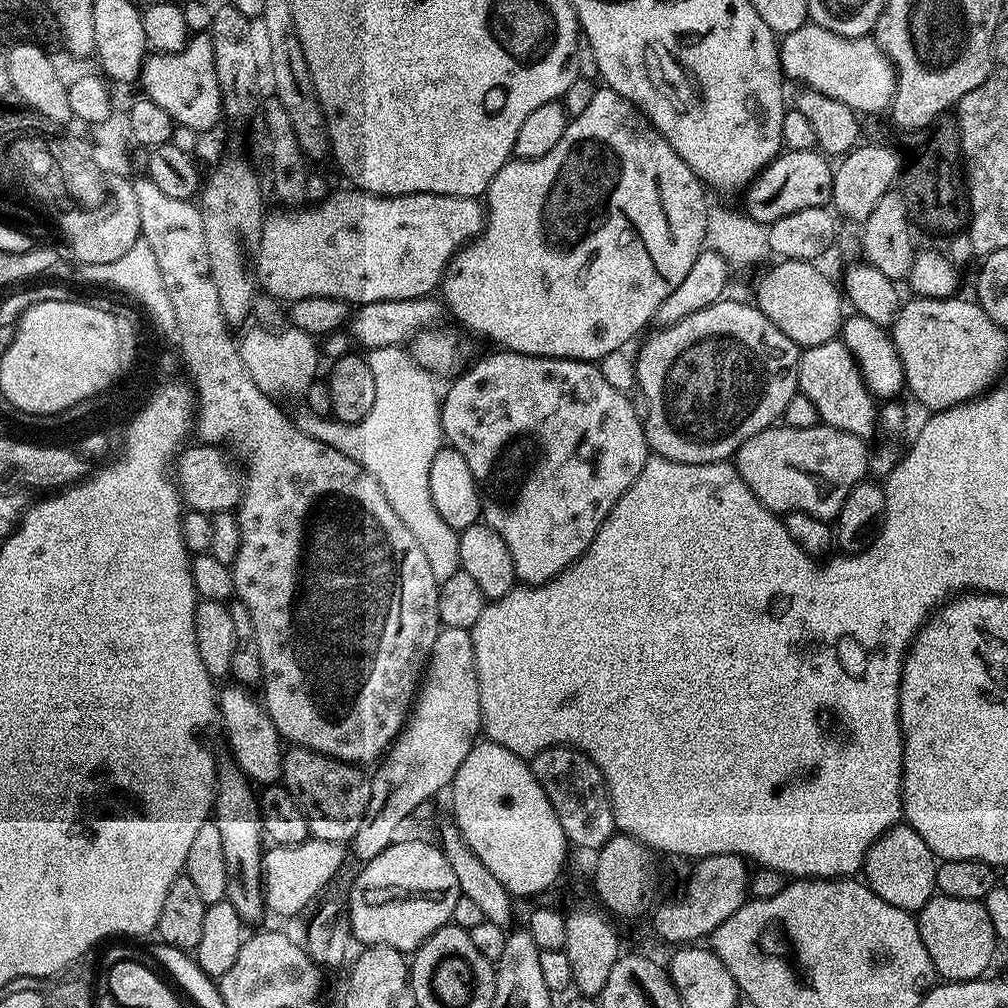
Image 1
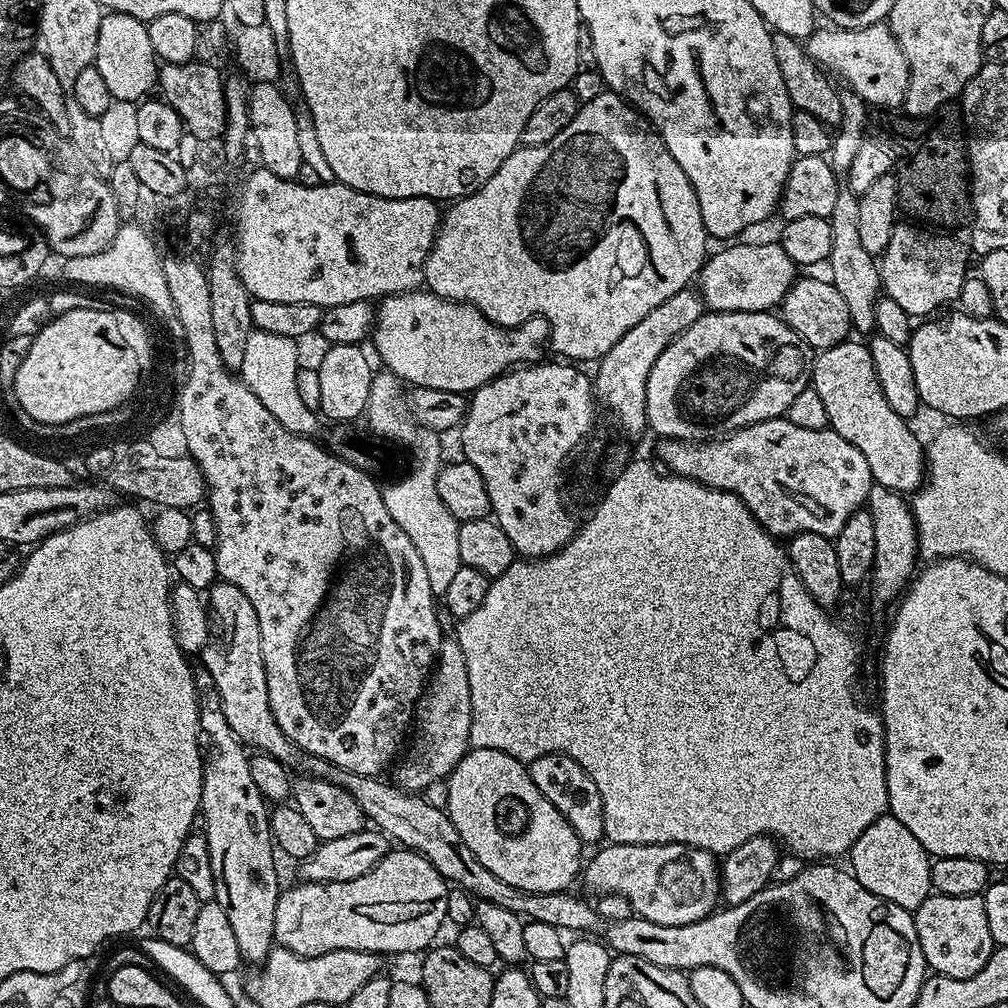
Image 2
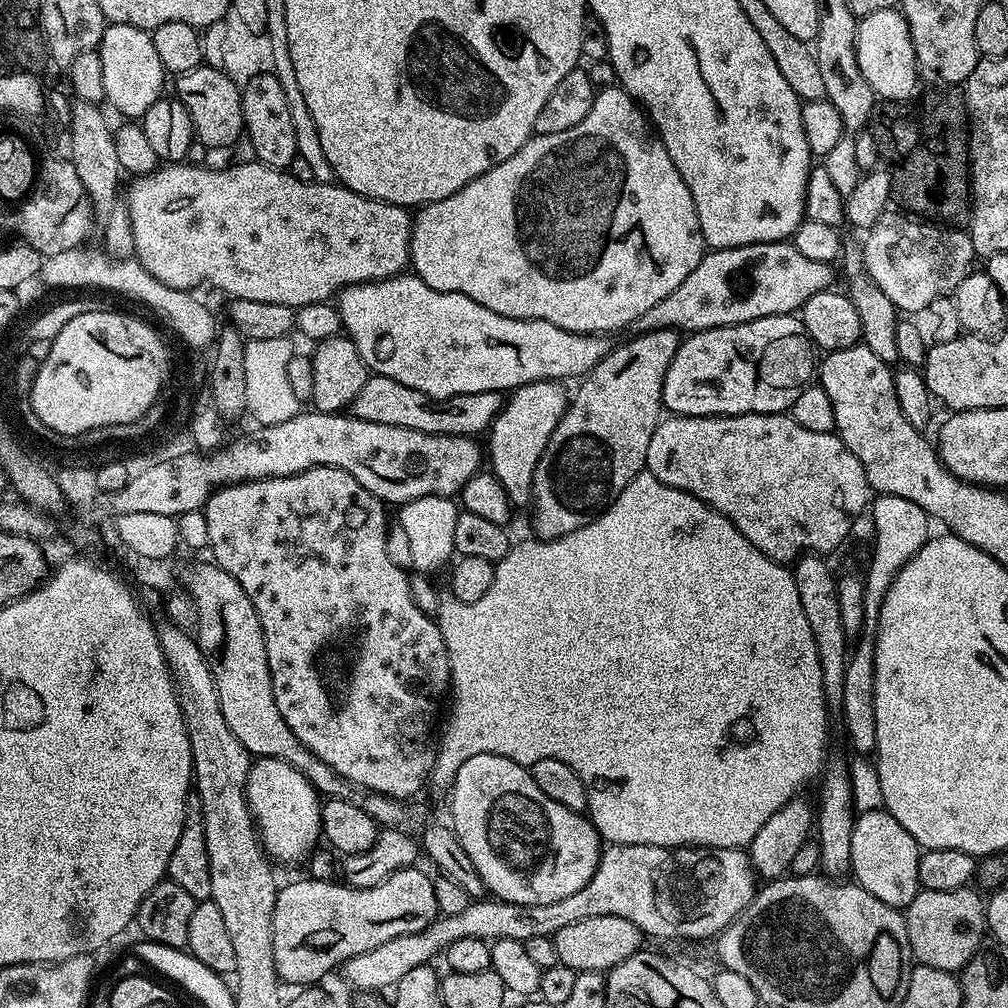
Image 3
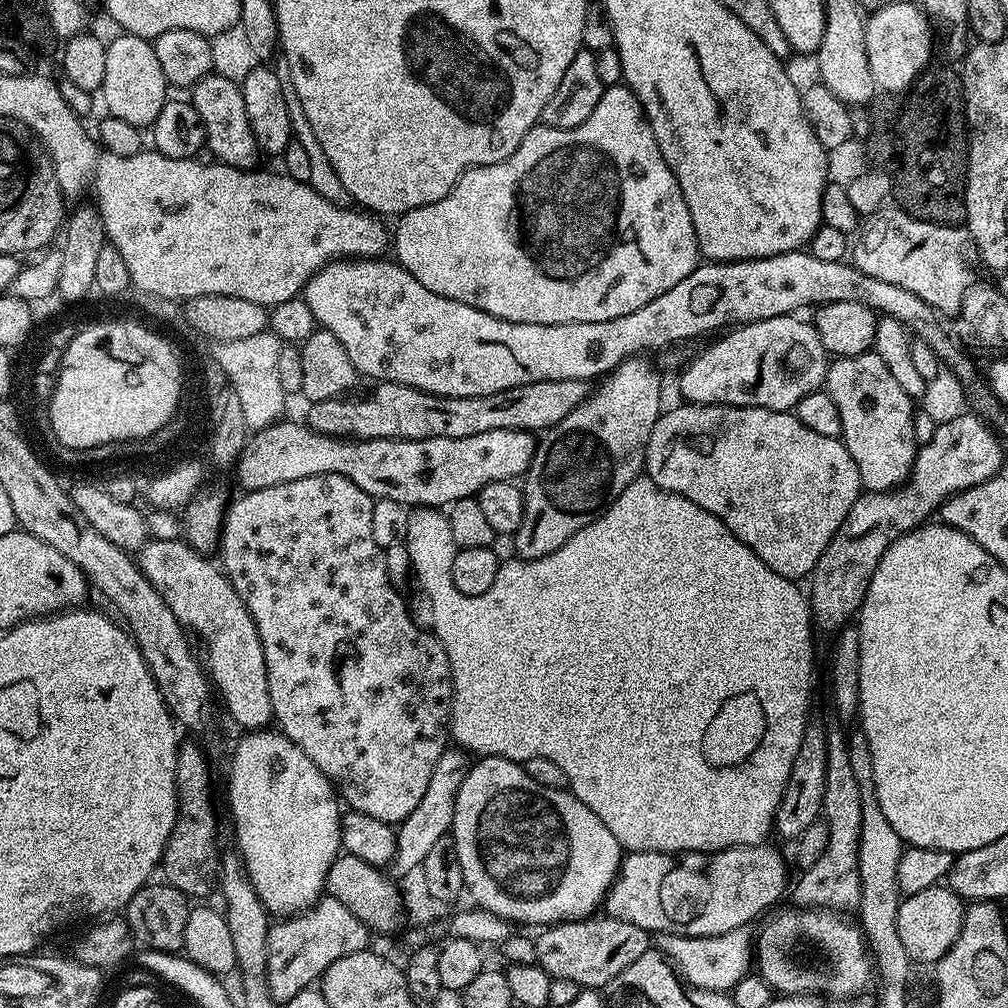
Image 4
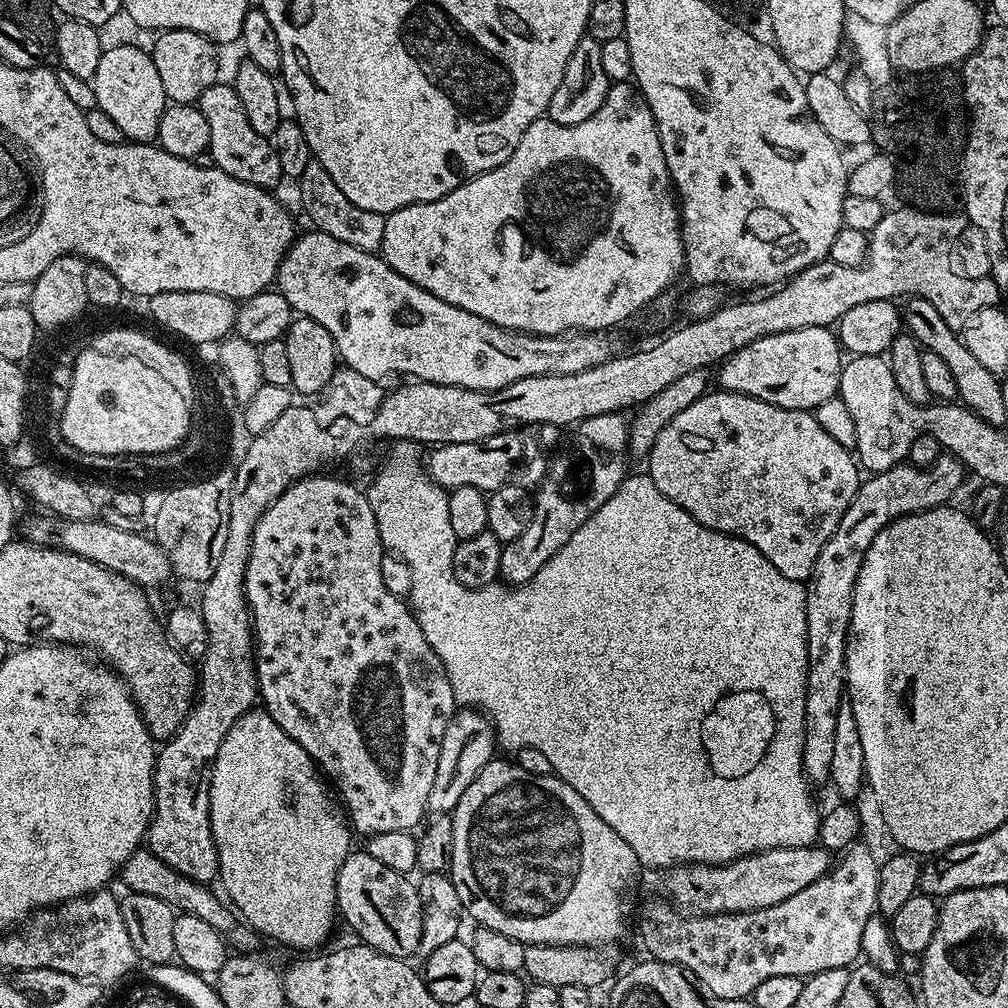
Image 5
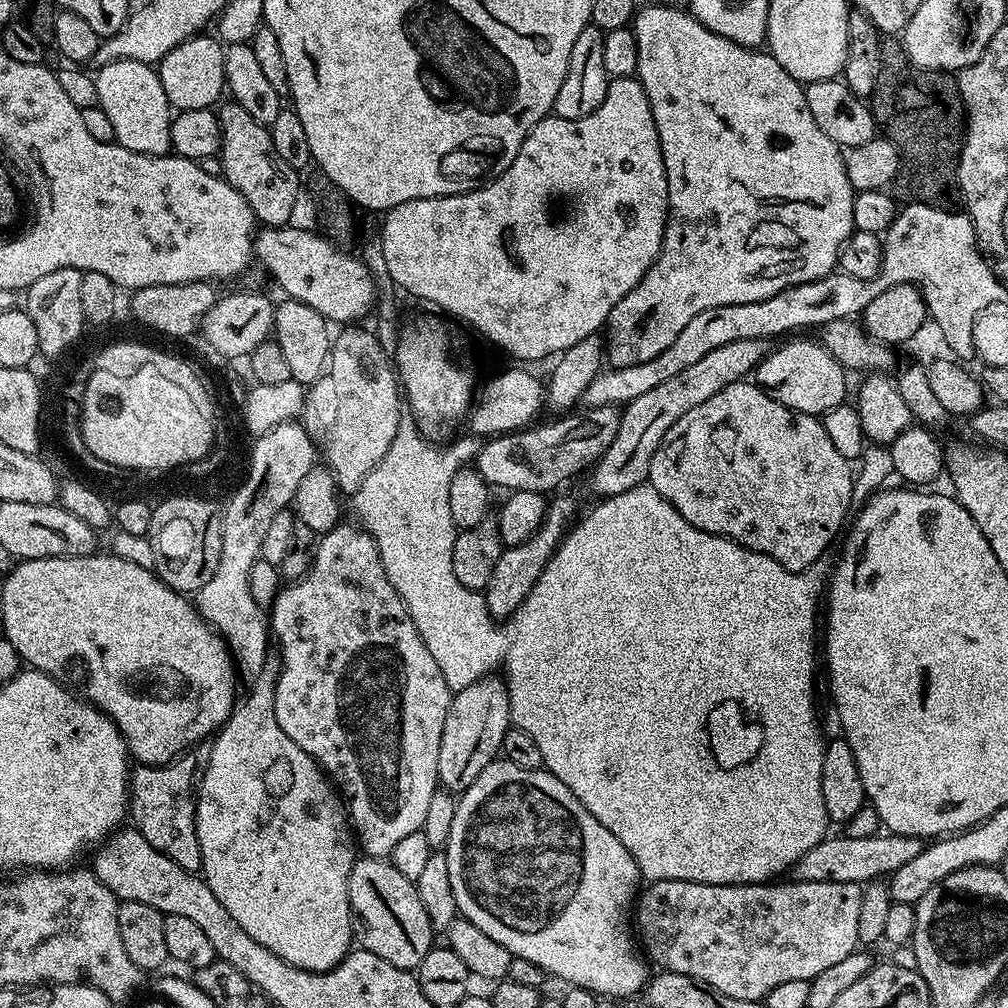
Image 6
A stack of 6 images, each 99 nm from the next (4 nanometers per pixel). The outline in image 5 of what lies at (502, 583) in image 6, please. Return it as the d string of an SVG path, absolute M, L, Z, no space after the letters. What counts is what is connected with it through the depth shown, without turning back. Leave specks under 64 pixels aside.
M619 412L586 418L551 453L546 474L534 489L532 513L526 530L502 550L499 579L509 586L525 584L570 542L574 530L598 511L626 478L624 467L630 461L627 415Z

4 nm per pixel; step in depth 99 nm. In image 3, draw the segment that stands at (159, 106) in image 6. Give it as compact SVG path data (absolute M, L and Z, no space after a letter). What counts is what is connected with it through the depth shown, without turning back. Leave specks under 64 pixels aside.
M109 23L105 27L98 47L102 58L104 100L112 103L124 118L142 118L154 102L161 99L166 73L158 62L151 31L129 24Z

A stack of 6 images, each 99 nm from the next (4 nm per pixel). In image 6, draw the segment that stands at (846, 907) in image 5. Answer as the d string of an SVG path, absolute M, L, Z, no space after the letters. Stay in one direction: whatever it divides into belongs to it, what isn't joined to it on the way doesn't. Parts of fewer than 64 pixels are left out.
M654 880L647 885L648 889L639 893L634 905L634 924L638 929L638 940L646 953L647 959L657 969L665 972L677 972L694 978L697 984L722 996L742 998L743 1000L763 1001L774 990L774 986L782 986L782 982L812 981L822 970L842 962L858 948L858 914L862 907L863 887L850 882L765 882L762 884L703 884L702 882L686 882L685 880Z

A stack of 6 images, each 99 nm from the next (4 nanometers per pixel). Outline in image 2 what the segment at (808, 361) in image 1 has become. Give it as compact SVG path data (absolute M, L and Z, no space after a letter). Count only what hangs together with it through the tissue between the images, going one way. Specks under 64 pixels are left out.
M849 338L844 341L844 343L834 346L833 348L823 349L819 353L820 356L816 361L811 361L810 364L810 384L811 387L818 390L818 394L822 398L822 403L826 405L826 418L828 419L828 427L832 429L833 432L842 434L842 438L846 438L846 442L850 442L850 446L854 446L858 450L862 450L862 458L866 458L866 466L870 466L870 474L872 475L873 481L875 483L881 484L884 487L888 487L890 491L899 492L901 494L912 494L919 489L920 485L924 483L926 479L926 448L918 437L912 433L912 428L905 417L894 414L894 410L890 407L890 402L886 402L886 394L882 394L882 386L878 382L878 374L874 374L874 362L870 358L870 350L868 349L867 343L861 342L859 344L855 338Z

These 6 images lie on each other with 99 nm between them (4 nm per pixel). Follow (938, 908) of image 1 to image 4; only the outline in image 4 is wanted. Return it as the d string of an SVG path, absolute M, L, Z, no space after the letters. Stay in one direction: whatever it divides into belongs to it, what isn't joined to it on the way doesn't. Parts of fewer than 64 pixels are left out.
M943 883L930 886L926 890L918 890L918 894L910 894L901 899L898 906L898 938L906 949L906 954L917 965L935 965L952 949L952 943L958 938L964 921L966 904L953 888Z

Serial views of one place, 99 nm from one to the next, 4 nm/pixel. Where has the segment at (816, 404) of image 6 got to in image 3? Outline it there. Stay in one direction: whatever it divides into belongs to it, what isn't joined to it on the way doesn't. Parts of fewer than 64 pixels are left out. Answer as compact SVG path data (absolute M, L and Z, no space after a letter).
M799 315L767 316L754 322L708 328L681 339L680 348L666 370L663 407L673 416L741 416L751 412L784 414L791 409L794 398L813 383L817 372L818 352Z

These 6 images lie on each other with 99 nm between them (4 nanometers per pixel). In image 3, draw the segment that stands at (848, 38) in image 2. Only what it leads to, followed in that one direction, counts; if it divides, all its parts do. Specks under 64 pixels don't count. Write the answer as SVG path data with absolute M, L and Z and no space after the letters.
M896 8L874 10L874 14L859 17L856 25L856 57L862 78L870 82L877 97L884 102L908 102L918 85L914 42L903 11Z

